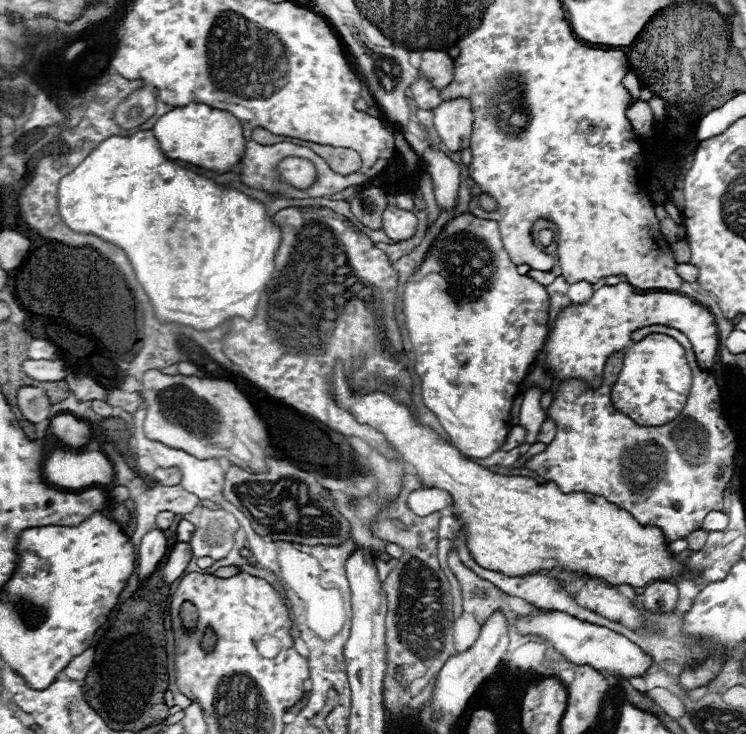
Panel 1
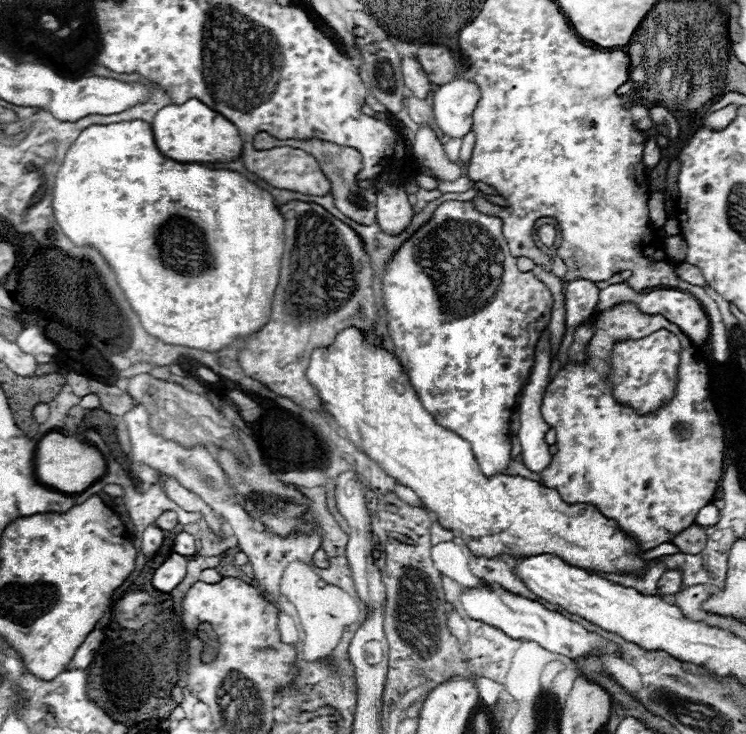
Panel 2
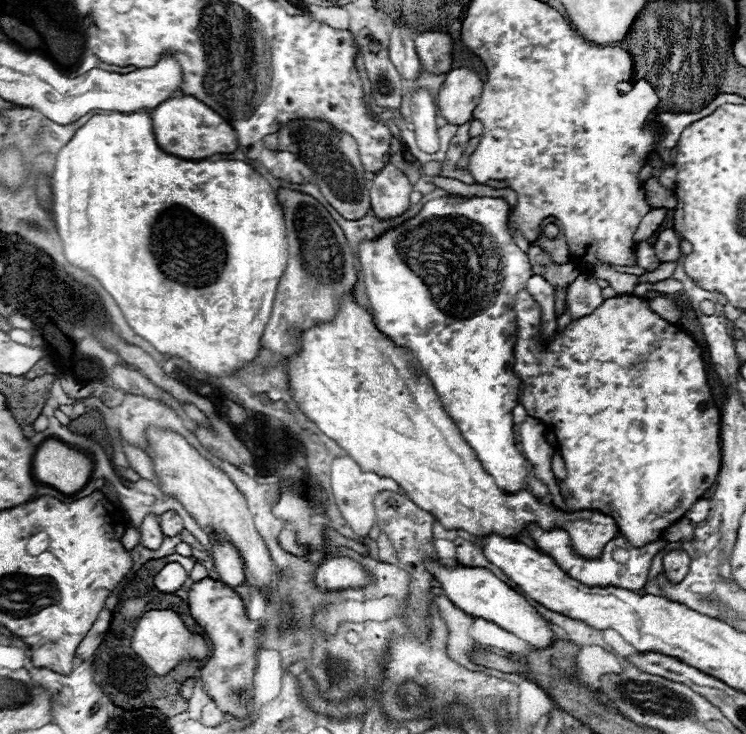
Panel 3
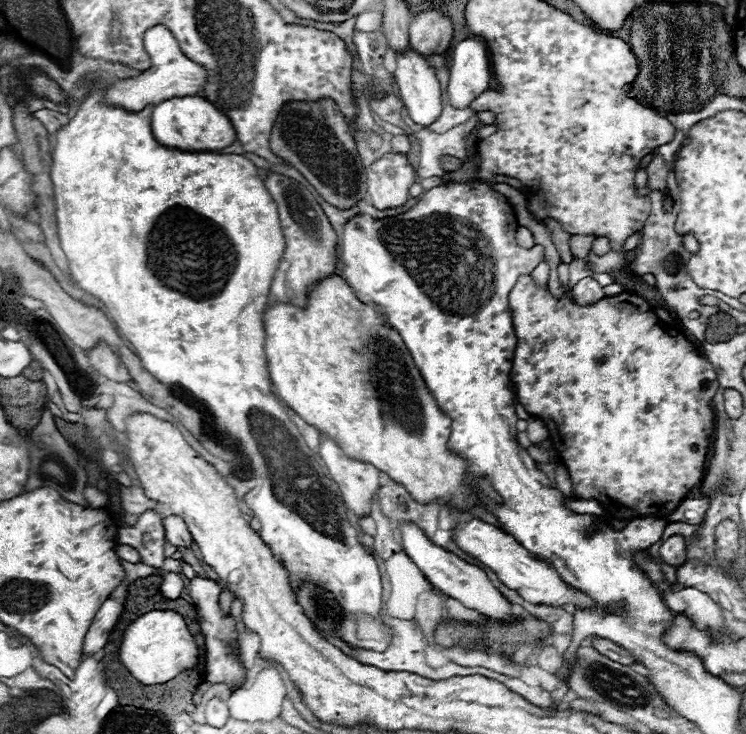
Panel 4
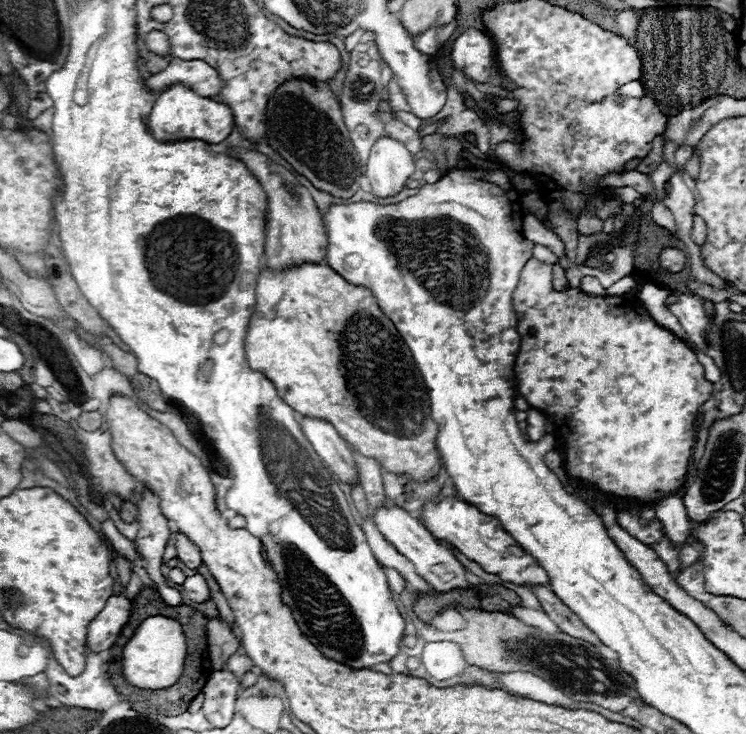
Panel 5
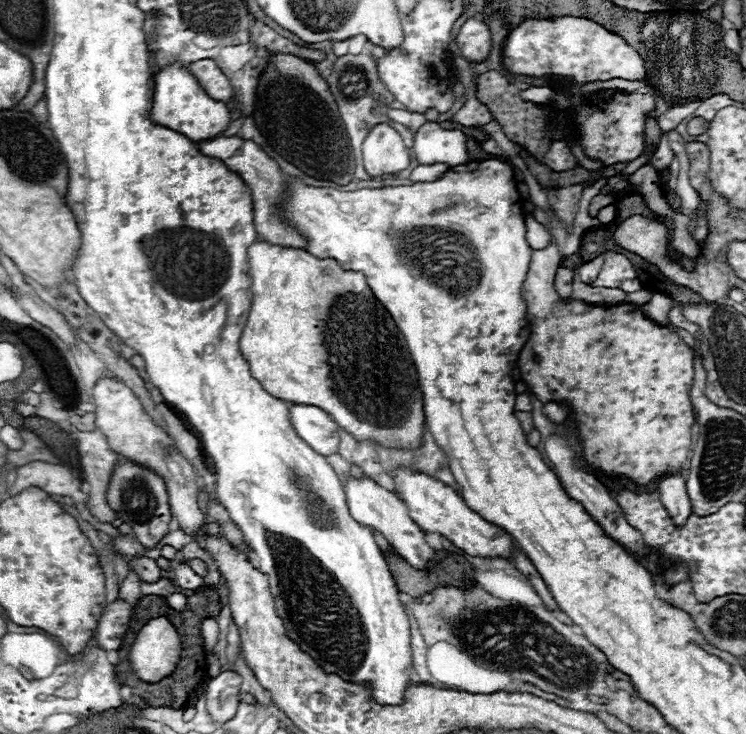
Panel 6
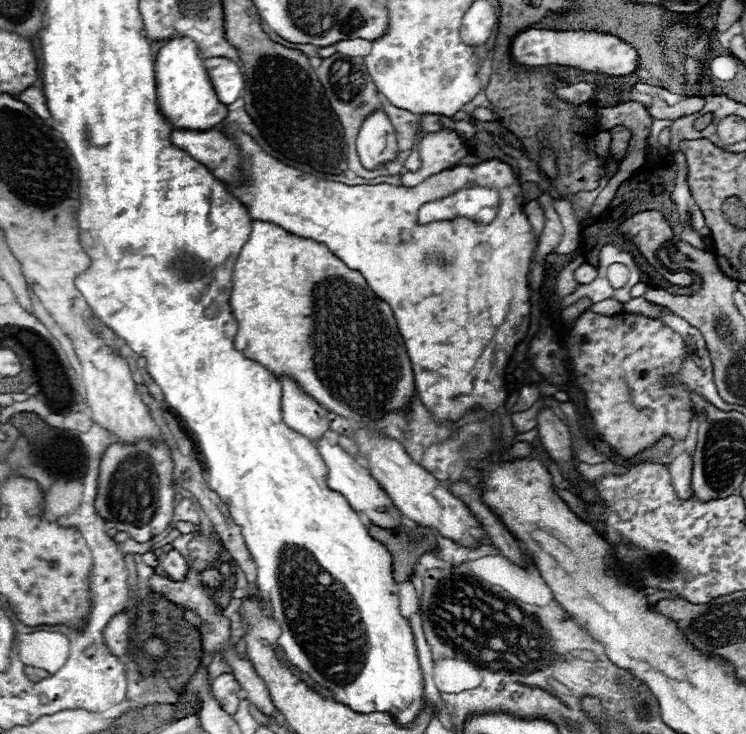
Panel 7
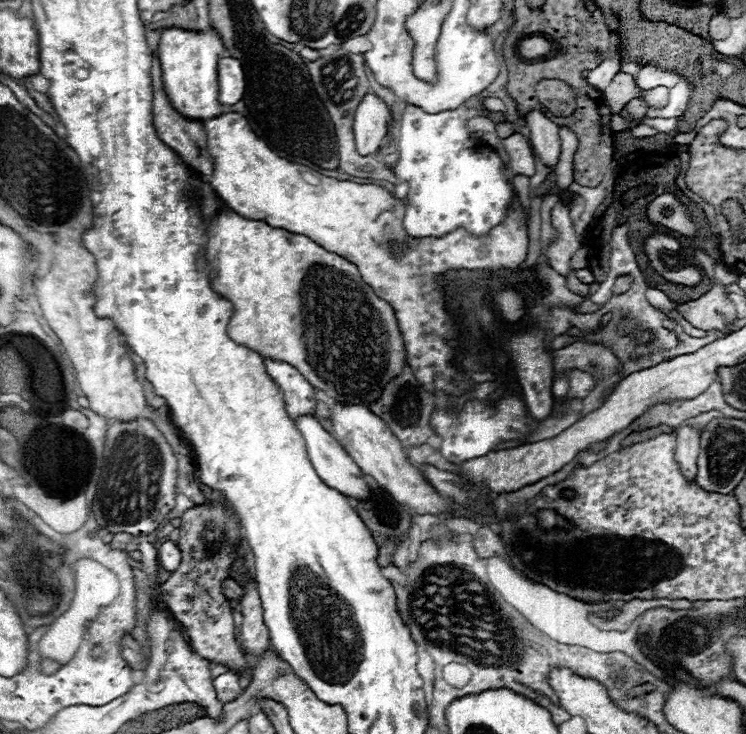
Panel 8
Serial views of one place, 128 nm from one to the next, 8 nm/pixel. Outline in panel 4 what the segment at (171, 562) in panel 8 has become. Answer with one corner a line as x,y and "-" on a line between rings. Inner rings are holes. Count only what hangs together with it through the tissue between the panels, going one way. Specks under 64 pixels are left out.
192,578
190,580
190,596
198,614
198,624
200,630
206,638
206,682
210,684
228,684
230,690
238,690
242,688
242,684
246,682
246,668
244,664
238,660
234,648
236,648
236,640
238,640
238,632
236,632
236,622
234,618
222,612
218,598
220,598
220,586
214,580
208,578

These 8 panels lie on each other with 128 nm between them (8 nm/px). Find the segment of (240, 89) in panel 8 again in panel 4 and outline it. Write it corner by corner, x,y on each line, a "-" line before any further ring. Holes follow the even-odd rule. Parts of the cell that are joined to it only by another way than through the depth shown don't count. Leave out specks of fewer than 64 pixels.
160,24
160,26
150,28
150,32
146,32
146,36
144,36
144,44
146,44
146,50
150,54
152,66
136,78
116,78
116,80
102,84
106,104
120,106
120,108
126,108
130,112
138,112
138,110
146,108
148,104
156,106
168,98
192,96
192,94
198,94
202,90
202,84
206,82
206,70
202,66
194,64
192,60
188,60
180,52
176,38
172,36
172,32
166,26

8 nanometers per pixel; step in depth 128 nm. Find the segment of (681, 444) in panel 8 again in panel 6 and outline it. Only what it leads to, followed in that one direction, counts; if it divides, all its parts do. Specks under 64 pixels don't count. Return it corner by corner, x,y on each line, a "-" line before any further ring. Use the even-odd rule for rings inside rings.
684,474
662,478
660,486
658,486
658,492
660,492
660,502
668,510
672,522
676,526
686,524
688,516
692,514
692,506
690,506
690,498
686,494

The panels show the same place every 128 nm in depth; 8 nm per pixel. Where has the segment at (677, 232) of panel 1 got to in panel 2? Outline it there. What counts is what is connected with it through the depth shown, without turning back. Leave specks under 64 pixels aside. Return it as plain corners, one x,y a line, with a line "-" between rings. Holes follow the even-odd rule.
660,192
650,194
648,210
650,210
650,220
652,220
652,224
658,226
658,228
664,228
664,222
666,222
666,208
664,208
664,196
662,196

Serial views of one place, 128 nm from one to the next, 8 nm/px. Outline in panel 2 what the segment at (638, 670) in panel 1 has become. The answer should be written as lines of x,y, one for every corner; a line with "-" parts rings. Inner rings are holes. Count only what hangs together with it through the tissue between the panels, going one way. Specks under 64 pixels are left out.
470,588
468,592
462,594
462,606
466,608
466,614
470,618
484,620
486,624
500,628
514,640
532,640
532,642
540,644
542,648
562,654
570,660
586,658
594,650
606,652
606,654
618,654
618,644
608,642
606,638
598,636
596,632
588,632
578,622
568,620
560,612
552,612
552,610
544,608
540,602
510,594
502,588

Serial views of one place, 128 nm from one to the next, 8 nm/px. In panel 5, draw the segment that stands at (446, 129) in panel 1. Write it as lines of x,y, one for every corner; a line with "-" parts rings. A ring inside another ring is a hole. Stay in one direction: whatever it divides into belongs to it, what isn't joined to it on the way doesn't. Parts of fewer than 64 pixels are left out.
466,30
454,40
452,62
454,68
466,74
472,82
486,82
492,72
492,40
480,30

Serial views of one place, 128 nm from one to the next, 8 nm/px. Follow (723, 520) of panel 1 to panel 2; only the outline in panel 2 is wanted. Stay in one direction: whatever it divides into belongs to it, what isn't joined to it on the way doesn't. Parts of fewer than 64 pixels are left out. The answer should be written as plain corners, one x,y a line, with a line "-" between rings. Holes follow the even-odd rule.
714,504
704,506
704,508
698,512
698,516
696,516
696,524
698,524
698,526
704,526
704,528
716,526
718,520
720,520
720,510
718,510

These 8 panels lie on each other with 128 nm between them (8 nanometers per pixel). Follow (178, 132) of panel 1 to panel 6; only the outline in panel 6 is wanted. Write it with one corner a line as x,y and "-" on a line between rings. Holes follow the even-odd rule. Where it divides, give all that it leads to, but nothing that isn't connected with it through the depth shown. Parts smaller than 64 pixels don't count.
178,64
170,66
162,72
158,72
154,80
156,80
156,94
154,94
152,114
150,114
150,120
154,124
180,132
180,134
188,136
192,142
210,140
228,128
228,124
232,120
230,108
226,104
210,98
202,90
198,80
184,66
178,66

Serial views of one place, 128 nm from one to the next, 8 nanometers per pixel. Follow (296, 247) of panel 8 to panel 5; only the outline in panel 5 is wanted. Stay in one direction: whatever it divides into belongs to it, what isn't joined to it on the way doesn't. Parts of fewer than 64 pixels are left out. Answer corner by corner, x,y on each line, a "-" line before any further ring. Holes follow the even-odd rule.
304,264
300,268
292,268
282,274
262,270
262,274
258,278
258,288
256,288
256,316
262,316
262,320
250,320
248,334
246,334
248,364
254,370
266,372
266,378
276,386
278,396
282,396
282,400
286,404
290,404
290,408
294,408
302,416
312,416
312,418
330,422
354,450
358,450
360,454
364,454
368,458
374,458
382,468
386,468
392,474
406,474
414,482
426,482
426,480
438,476
442,462
440,462
438,448
436,448
436,436
438,436
440,428
430,416
430,398
428,398
424,380
414,364
414,358
412,358
408,346
404,344
400,332
392,324
392,320
386,318
386,314
380,310
380,306
370,290
366,290
362,286
352,286
326,264

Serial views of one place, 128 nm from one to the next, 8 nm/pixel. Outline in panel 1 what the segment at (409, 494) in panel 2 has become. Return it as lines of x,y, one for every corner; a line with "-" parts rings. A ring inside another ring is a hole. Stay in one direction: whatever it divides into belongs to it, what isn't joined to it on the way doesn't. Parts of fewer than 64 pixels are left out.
414,490
408,496
408,506
418,514
418,516
426,516
432,514
436,510
444,510
446,506
450,506
454,500
446,490

